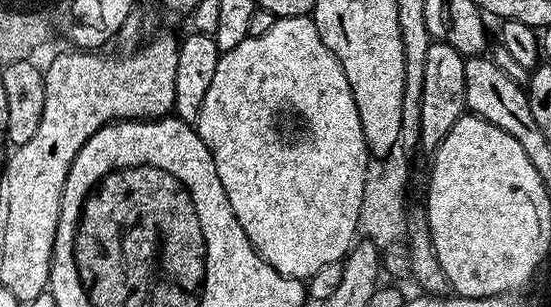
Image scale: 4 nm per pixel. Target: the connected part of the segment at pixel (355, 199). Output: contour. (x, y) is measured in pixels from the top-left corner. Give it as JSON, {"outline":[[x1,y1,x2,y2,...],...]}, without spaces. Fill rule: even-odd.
{"outline":[[311,16,279,18,272,24,270,31,266,31,266,35,249,36,238,43,238,47,223,50,218,59,218,67,214,67,214,79,210,79,210,87,202,99,202,111,194,122,194,128,202,143,206,143,214,159,214,167,218,167,218,179,222,179,226,199,238,223,242,223,242,231,246,231,257,255,266,259,274,271,287,277,307,279,314,276,321,267,326,267,326,263,343,262,358,237,359,208,362,207,363,185,366,183,370,154,366,135,362,135,362,119,358,119,358,107,354,103,350,83,330,47,322,43,322,35,318,35,318,27,312,22]]}

